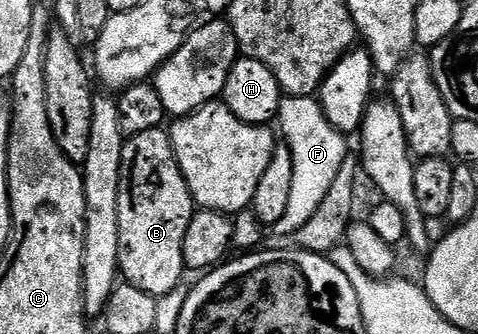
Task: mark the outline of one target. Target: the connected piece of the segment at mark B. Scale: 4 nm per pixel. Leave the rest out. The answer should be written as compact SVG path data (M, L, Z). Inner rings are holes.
M167 129L138 132L122 148L118 184L118 260L123 281L160 299L186 278L182 240L194 213L192 193L172 151Z

